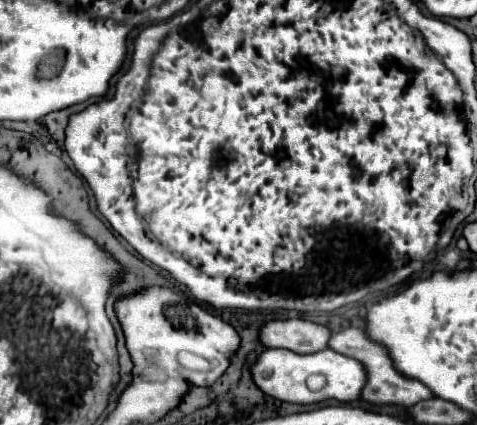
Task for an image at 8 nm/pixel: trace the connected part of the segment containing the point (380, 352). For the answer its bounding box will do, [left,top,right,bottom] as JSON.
[328,328,434,406]

